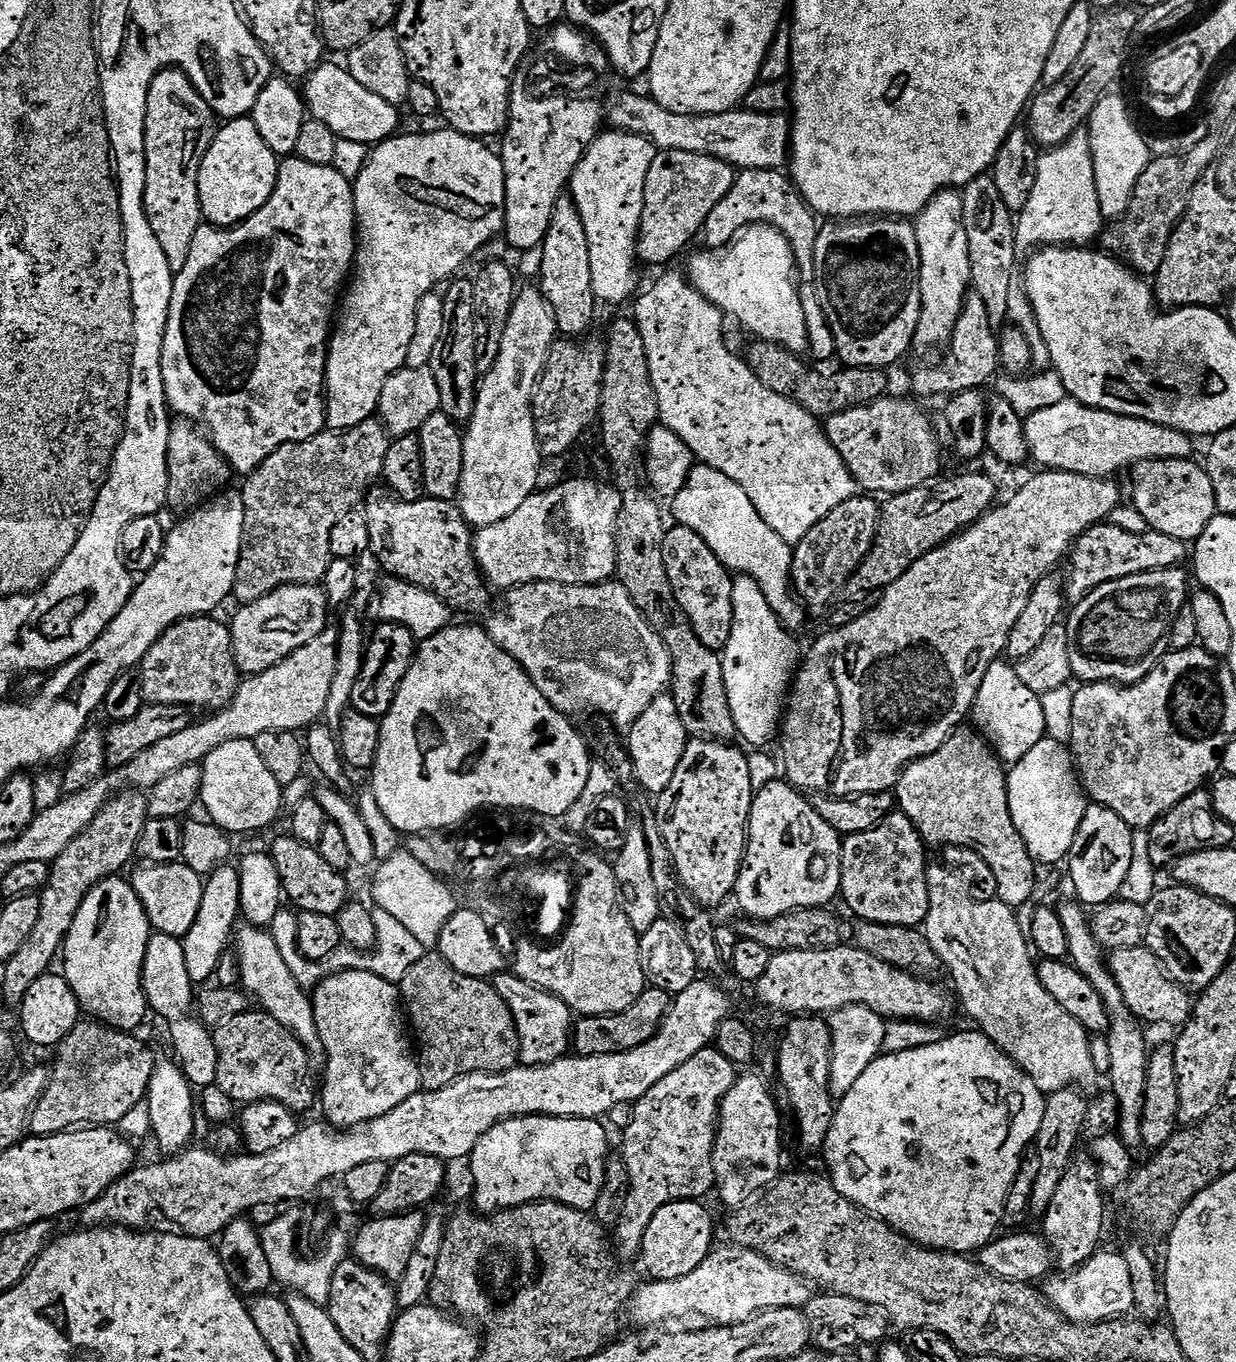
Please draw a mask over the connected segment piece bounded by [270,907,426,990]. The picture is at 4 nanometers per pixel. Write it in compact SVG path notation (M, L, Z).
M378 907L371 909L374 920L374 926L377 927L376 947L367 954L356 952L352 948L341 946L337 952L330 954L330 958L325 960L308 960L302 950L298 950L298 922L296 921L297 913L295 911L287 912L281 910L275 914L270 925L270 931L274 942L278 946L278 951L282 953L282 959L285 960L286 966L290 966L290 974L306 990L315 989L316 985L326 976L335 976L337 972L372 972L375 976L380 976L383 980L399 982L406 978L406 973L411 970L426 954L422 942L402 926L402 922L396 921L391 914L386 914L386 910Z

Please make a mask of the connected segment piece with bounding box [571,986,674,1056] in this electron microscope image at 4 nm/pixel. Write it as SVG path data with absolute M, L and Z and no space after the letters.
M645 987L642 994L638 994L638 1002L626 1010L613 1016L580 1016L572 1029L571 1047L578 1056L601 1056L602 1054L618 1054L629 1052L642 1042L650 1042L659 1030L660 1024L672 1008L674 996L666 990L656 987Z

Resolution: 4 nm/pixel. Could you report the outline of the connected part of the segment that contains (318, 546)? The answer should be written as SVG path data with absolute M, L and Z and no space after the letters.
M373 418L345 432L325 430L306 442L282 446L250 473L242 487L246 510L244 545L232 587L240 604L258 602L258 598L287 584L319 585L323 581L334 559L330 550L330 530L334 530L342 514L357 511L368 492L383 477L386 450L390 450L392 442L393 437L384 423Z

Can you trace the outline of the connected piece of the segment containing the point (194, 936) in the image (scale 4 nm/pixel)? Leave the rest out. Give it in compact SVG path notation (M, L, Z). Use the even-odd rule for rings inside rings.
M224 865L207 877L195 920L181 941L187 974L195 985L209 983L215 977L218 966L225 957L226 948L232 944L237 927L236 920L239 921L241 915L240 902L241 878L233 865Z

